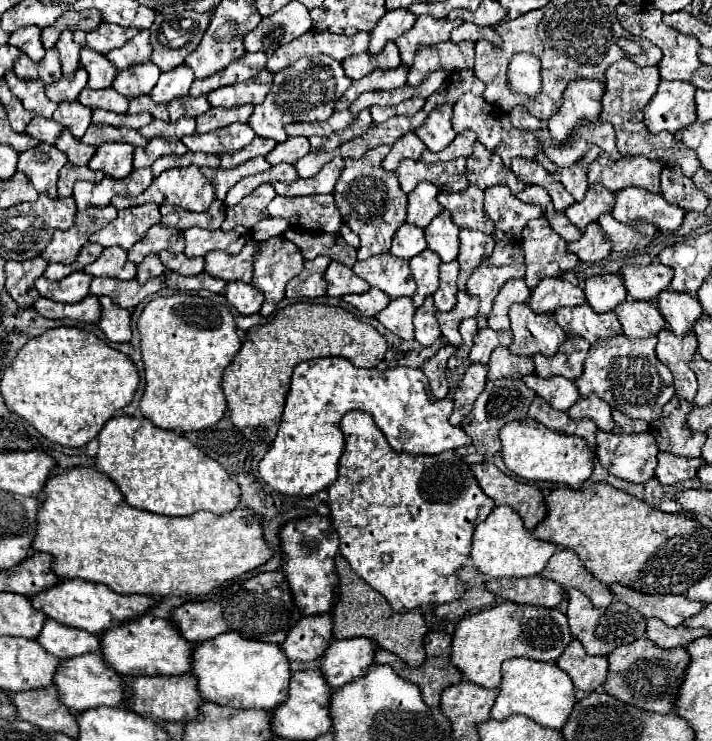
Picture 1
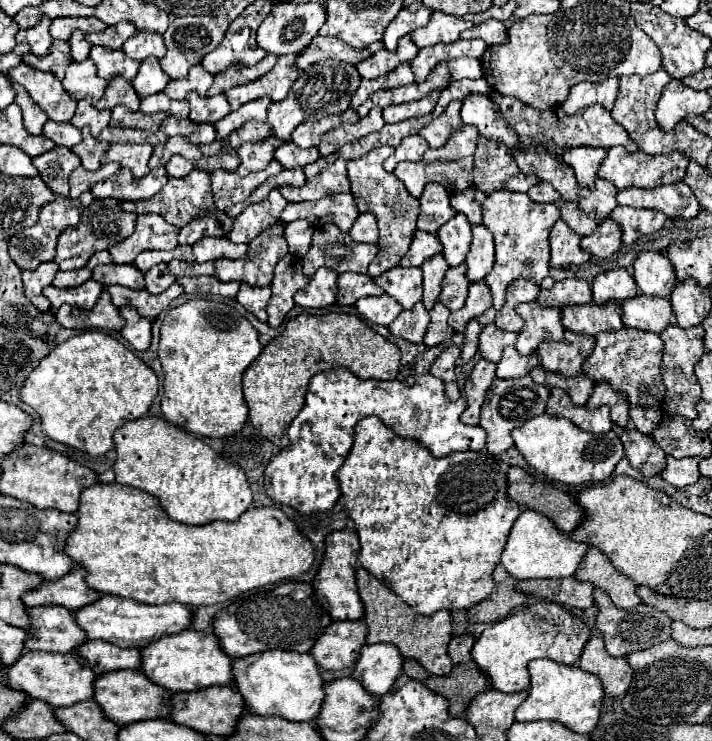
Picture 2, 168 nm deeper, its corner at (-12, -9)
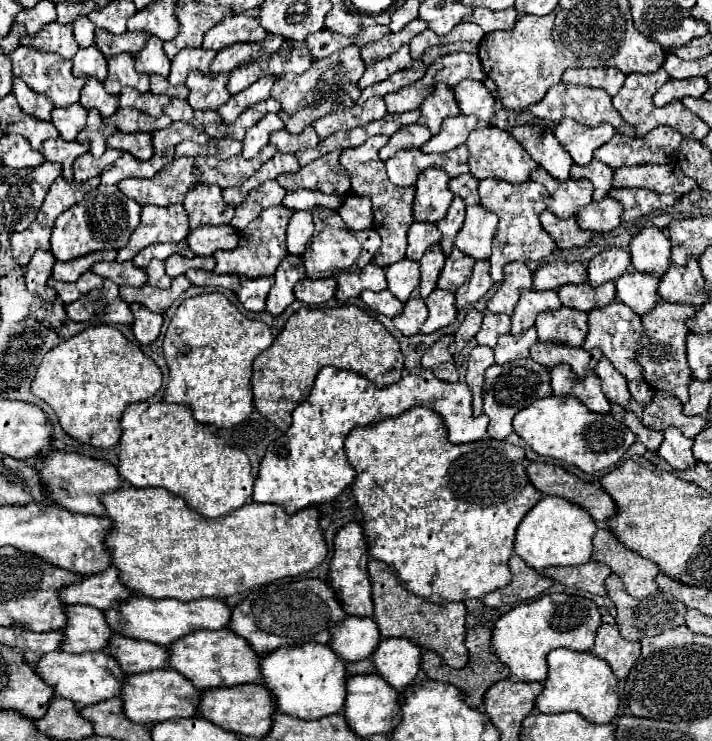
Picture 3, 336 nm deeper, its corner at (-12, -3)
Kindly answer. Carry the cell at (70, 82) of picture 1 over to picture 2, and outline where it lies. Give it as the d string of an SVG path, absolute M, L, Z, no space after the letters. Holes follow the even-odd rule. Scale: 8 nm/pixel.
M86 59L84 63L70 63L68 65L62 85L72 99L80 101L80 99L90 97L92 105L94 105L102 97L108 83L104 83L104 79L100 79L96 75L94 63L90 59Z

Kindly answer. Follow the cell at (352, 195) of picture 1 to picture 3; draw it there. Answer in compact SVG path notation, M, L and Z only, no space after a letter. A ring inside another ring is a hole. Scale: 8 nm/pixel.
M376 135L364 141L360 147L344 149L340 155L340 165L348 171L352 179L352 191L360 195L368 195L372 201L372 211L374 211L374 229L382 237L382 247L378 249L374 263L380 267L388 267L406 255L406 231L414 223L412 217L412 201L414 201L414 187L398 187L388 181L384 163L378 157L380 147L388 143L386 135Z

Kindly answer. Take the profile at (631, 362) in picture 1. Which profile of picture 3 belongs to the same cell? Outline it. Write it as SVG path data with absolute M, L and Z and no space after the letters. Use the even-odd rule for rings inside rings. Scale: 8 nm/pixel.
M614 301L606 307L596 307L588 313L588 335L584 341L584 349L600 347L602 353L612 361L612 365L628 379L640 379L640 367L636 365L636 341L642 335L640 315L634 313L620 301Z

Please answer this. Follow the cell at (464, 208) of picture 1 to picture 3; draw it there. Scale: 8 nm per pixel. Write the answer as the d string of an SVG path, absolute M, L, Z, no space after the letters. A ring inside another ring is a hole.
M470 173L452 179L452 181L450 181L450 191L452 191L454 195L462 197L462 199L466 201L466 205L476 205L476 203L480 203L480 197L478 197L478 179L472 177Z

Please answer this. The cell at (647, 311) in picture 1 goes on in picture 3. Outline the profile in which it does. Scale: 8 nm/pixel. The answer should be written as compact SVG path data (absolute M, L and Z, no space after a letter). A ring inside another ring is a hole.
M630 269L616 281L616 297L638 315L648 313L660 301L656 289L658 277L652 273L636 273Z

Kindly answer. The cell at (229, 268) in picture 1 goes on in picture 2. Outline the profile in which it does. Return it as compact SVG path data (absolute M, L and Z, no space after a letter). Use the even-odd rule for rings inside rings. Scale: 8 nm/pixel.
M282 225L270 227L250 243L250 253L244 259L218 259L216 279L248 283L252 287L268 287L272 281L274 265L286 253L288 245L282 237Z

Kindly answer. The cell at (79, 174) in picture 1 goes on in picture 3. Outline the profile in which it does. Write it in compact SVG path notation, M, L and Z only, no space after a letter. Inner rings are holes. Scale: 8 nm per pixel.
M106 149L102 157L92 157L92 153L84 153L74 161L74 179L86 181L90 177L98 177L106 167L110 167L118 157L122 157L120 149Z

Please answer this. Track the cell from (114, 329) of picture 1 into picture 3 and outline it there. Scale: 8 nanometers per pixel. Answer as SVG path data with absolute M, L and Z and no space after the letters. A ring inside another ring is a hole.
M132 303L130 309L132 309L132 313L134 313L132 331L134 331L136 339L138 339L138 343L140 343L140 345L152 343L152 341L160 335L162 315L148 311L148 309L146 309L144 305L140 305L140 303Z

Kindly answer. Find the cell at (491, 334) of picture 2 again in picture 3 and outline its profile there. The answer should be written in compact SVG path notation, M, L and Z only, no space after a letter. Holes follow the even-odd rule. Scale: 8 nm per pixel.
M486 313L482 329L476 333L476 341L478 341L478 345L496 347L496 339L506 333L510 333L510 317Z

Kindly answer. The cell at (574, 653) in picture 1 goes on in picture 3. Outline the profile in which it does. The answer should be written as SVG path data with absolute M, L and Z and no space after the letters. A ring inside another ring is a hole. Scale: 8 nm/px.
M616 623L602 625L596 635L596 643L592 649L594 655L600 655L602 659L608 659L618 679L626 679L634 661L640 655L640 641L626 641L620 635L620 629Z

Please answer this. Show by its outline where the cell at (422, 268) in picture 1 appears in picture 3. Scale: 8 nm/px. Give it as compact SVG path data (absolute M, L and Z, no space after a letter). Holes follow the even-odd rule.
M432 245L428 249L428 253L420 259L420 295L422 295L422 299L426 299L436 289L438 273L442 271L444 261L446 261L446 257L444 257L440 245Z

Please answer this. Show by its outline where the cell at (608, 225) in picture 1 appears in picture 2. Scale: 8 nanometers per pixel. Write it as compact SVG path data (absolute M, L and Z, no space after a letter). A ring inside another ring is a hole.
M616 207L612 211L612 221L616 221L622 229L622 243L624 247L634 245L638 239L652 235L666 225L666 215L648 209L632 209L632 207Z

